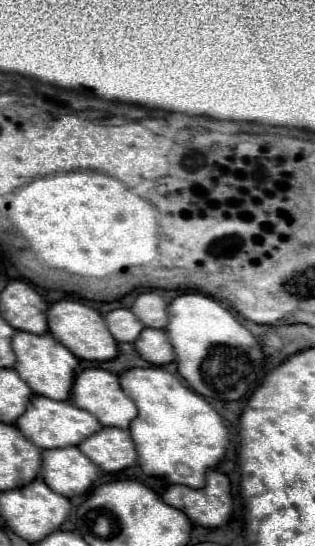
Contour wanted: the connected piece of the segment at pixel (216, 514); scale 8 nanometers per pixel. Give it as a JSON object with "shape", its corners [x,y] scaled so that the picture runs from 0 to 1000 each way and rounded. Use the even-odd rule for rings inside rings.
{"shape":[[[663,863],[651,892],[587,896],[587,888],[537,888],[517,918],[575,932],[619,962],[702,965],[733,943],[727,877],[695,863]]]}

